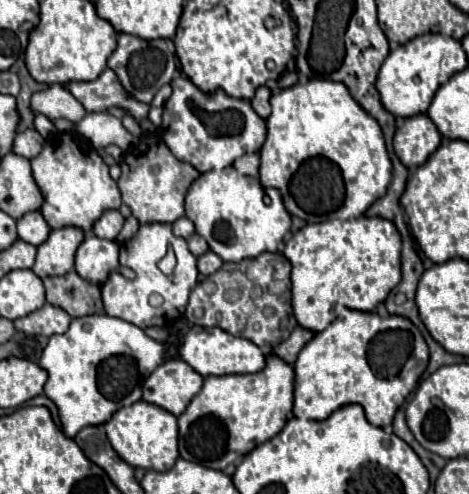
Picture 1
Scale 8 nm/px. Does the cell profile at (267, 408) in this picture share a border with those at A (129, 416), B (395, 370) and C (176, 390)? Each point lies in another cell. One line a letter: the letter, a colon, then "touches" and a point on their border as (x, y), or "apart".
A: touches (177, 437)
B: touches (293, 390)
C: touches (193, 397)

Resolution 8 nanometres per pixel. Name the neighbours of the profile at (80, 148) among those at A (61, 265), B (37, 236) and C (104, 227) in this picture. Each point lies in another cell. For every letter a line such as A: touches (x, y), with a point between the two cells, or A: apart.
A: touches (70, 225)
B: touches (45, 219)
C: touches (101, 215)

